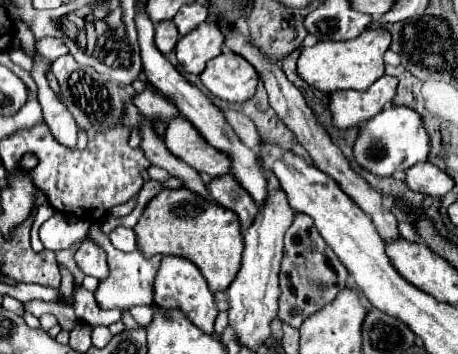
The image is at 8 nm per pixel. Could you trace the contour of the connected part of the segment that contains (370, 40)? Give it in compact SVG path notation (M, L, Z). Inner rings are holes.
M368 27L362 35L350 41L322 41L314 47L304 47L296 71L314 89L322 93L332 93L340 89L368 89L376 79L384 75L384 53L390 45L390 33L382 27Z

